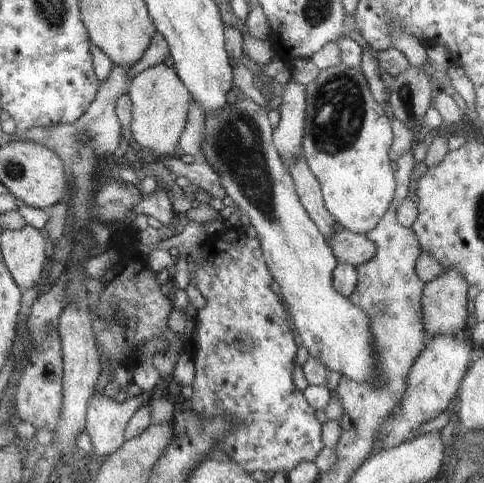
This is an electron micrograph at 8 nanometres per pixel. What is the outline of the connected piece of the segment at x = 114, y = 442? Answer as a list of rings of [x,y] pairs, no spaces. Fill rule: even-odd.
[[[97,388],[88,402],[86,432],[97,455],[111,456],[126,441],[124,432],[132,414],[143,404],[145,397],[127,397],[123,402],[107,397]]]

